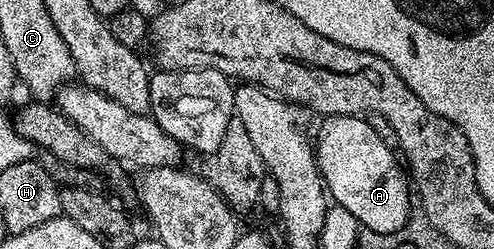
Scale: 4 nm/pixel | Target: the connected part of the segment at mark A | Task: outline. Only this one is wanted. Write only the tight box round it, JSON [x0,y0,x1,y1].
[325,114,412,232]

